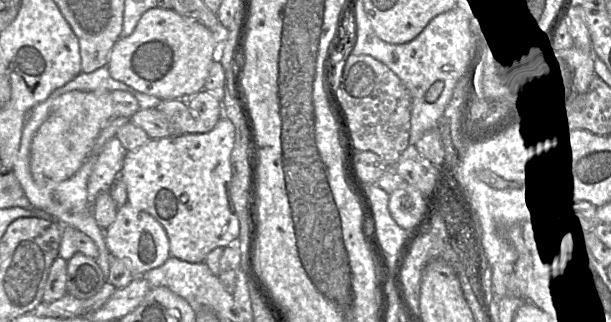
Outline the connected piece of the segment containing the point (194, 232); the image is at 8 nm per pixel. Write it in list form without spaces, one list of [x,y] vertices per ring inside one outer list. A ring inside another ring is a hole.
[[[222,116],[207,133],[152,138],[137,149],[127,152],[119,175],[127,187],[128,203],[152,215],[164,227],[169,237],[172,256],[191,263],[201,263],[213,249],[237,244],[240,221],[238,210],[230,195],[231,152],[234,143],[234,124]]]

